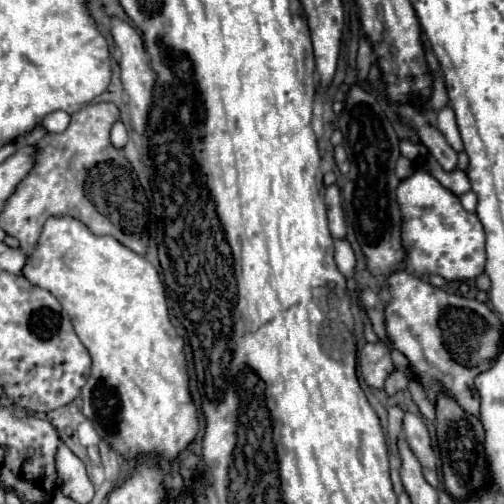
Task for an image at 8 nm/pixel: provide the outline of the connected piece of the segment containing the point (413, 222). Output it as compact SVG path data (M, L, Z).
M418 167L412 177L404 179L402 185L398 187L398 203L402 205L402 237L404 237L404 247L408 249L406 257L406 269L416 275L440 275L446 281L468 281L478 277L484 271L486 263L486 253L484 253L484 229L482 223L478 221L476 213L468 213L462 205L460 199L442 187L428 171Z

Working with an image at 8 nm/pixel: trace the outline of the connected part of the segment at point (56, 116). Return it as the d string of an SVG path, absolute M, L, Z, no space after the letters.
M54 111L54 113L46 115L44 121L42 121L42 125L44 125L50 133L60 133L60 131L64 131L64 129L68 127L68 123L70 123L70 115L68 115L66 111Z

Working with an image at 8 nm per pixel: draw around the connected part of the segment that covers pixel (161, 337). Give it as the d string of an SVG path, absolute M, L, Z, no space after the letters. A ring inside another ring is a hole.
M60 215L50 217L38 237L34 251L28 255L22 275L34 285L50 291L70 315L76 335L92 357L92 373L82 387L82 411L94 423L98 435L110 443L124 459L138 453L162 451L170 461L198 433L196 407L190 401L186 385L184 339L180 339L170 323L164 285L158 271L148 259L124 247L112 235L94 235L82 221Z

